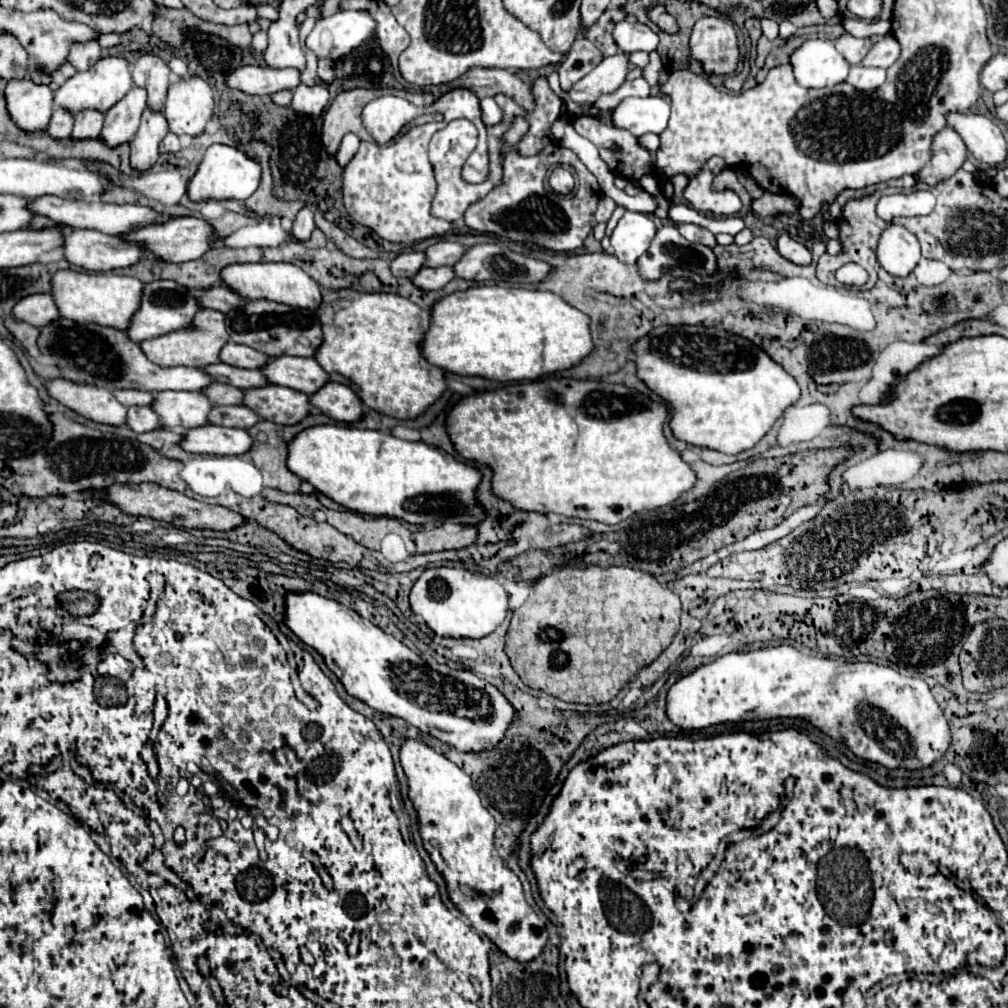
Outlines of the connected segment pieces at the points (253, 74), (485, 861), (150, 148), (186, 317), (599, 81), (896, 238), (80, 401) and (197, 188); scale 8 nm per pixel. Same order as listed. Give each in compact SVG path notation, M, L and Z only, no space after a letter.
M245 65L225 77L227 87L243 91L247 95L273 95L283 89L295 89L299 85L297 69L271 69L261 65Z
M415 739L401 745L401 765L409 779L409 797L419 815L423 845L443 873L451 901L469 917L475 929L483 931L511 959L533 961L539 957L549 943L547 925L527 905L519 877L493 851L497 825L481 803L471 777L445 755Z
M145 109L141 117L141 127L133 141L129 143L131 149L131 167L135 171L147 171L155 165L159 157L159 143L169 133L169 127L165 125L163 113L153 113L151 109Z
M153 281L149 285L145 285L143 291L143 301L141 301L141 309L135 313L131 327L127 329L129 337L133 337L133 341L141 343L145 339L153 339L171 331L179 331L185 327L193 325L193 317L195 313L199 313L203 307L197 301L197 297L193 297L187 287L175 283L175 281Z
M617 53L611 57L605 57L589 75L579 79L571 89L569 97L577 103L593 103L599 99L599 95L611 93L619 89L625 81L629 67L629 57L625 53Z
M891 225L879 239L877 261L879 265L895 277L907 277L921 259L919 241L905 227Z
M53 379L47 383L47 391L59 403L95 423L119 427L127 421L127 407L121 405L107 389L97 389L95 385L77 385L67 379Z
M211 145L197 169L197 173L191 177L187 185L187 197L191 201L225 201L225 199L235 199L235 201L245 201L251 197L259 185L261 179L261 167L257 161L251 161L245 153L241 153L235 147L227 145Z

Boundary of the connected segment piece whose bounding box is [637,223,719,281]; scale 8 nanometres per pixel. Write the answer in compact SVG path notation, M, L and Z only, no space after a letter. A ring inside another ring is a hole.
M665 223L657 229L653 241L651 241L651 247L647 249L647 253L643 253L639 259L637 259L637 269L639 269L639 275L641 279L645 281L657 281L665 271L669 269L687 269L699 277L709 277L709 275L715 275L719 271L719 265L717 265L717 257L713 253L711 247L705 247L701 243L689 243L679 231L675 225L671 223Z

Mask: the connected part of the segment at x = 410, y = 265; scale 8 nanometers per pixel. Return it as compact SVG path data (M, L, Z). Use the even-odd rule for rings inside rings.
M401 253L391 261L391 273L395 277L413 277L425 263L423 253Z

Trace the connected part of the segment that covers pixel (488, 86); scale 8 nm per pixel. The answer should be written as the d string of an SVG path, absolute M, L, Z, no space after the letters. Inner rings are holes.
M471 69L469 73L465 73L465 77L459 77L457 81L453 81L449 85L427 87L427 91L431 91L435 97L439 97L455 87L467 87L479 99L503 93L503 95L511 97L521 109L525 109L525 111L535 109L535 97L531 93L531 87L521 77L517 77L515 73L505 71L505 69Z

